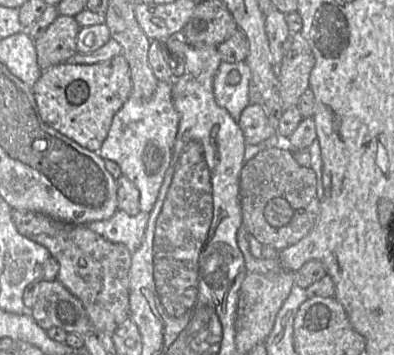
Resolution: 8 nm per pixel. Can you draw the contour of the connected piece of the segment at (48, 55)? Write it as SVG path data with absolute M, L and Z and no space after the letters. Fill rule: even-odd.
M72 16L59 17L35 40L37 62L44 71L76 54L81 27Z

